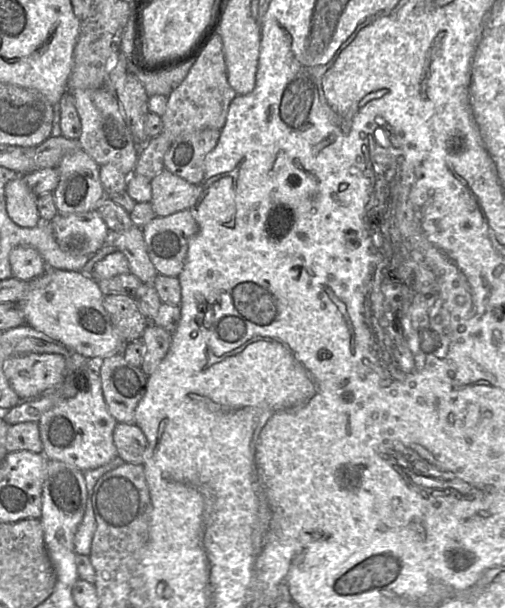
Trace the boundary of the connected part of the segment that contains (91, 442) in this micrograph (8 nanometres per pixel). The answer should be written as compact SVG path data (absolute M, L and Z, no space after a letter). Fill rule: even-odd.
M97 363L82 371L85 385L72 397L58 401L41 416L38 426L43 454L48 460L57 460L85 472L103 466L118 456L113 441L117 421L109 413L102 392Z

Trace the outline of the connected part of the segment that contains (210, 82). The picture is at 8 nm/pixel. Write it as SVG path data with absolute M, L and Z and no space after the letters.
M217 33L194 61L183 82L168 96L166 111L161 116L163 135L174 141L182 133L195 130L210 128L221 131L230 103L236 95L228 81L223 43Z

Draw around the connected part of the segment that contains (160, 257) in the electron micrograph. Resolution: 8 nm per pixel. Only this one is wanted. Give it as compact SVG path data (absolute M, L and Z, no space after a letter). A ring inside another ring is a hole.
M191 211L155 217L142 231L147 254L157 273L178 277L183 270L189 244L198 231Z

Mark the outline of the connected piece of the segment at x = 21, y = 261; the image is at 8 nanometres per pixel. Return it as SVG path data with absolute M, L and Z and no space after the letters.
M15 247L9 255L12 277L19 280L32 280L44 274L48 266L40 253L31 247Z

